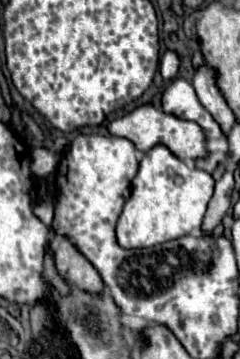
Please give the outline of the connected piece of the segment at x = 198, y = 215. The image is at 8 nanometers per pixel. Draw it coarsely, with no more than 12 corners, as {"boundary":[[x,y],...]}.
{"boundary":[[146,151],[116,225],[154,247],[202,225],[210,173]]}

